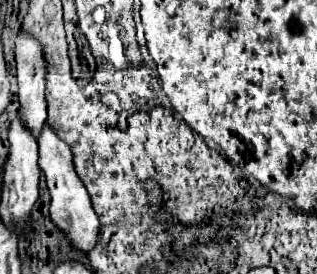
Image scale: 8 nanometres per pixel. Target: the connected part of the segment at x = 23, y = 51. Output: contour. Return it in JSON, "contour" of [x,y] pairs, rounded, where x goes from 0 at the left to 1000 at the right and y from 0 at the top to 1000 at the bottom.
{"contour":[[[63,120],[50,142],[50,230],[57,230],[57,361],[63,361],[63,434],[69,456],[120,515],[145,456],[145,361],[139,361],[139,193],[120,150],[95,128]]]}

